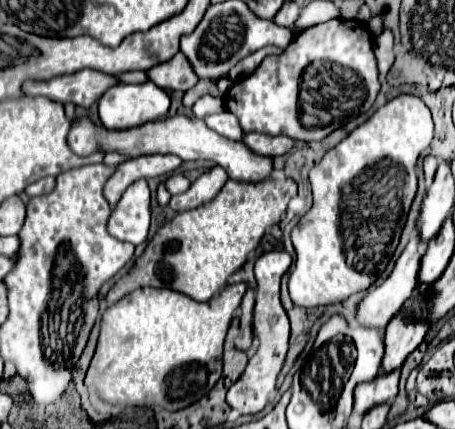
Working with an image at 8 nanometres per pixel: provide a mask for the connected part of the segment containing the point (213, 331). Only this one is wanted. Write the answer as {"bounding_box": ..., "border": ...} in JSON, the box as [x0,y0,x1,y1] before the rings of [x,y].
{"bounding_box":[85,283,245,411],"border":[[[245,283],[227,285],[211,301],[197,303],[171,289],[135,289],[105,311],[85,385],[95,387],[107,403],[163,405],[177,411],[199,401],[221,377],[225,335],[245,291]]]}

